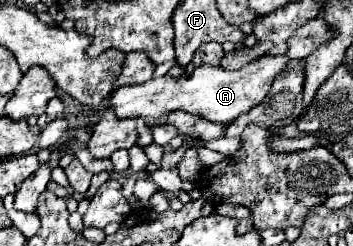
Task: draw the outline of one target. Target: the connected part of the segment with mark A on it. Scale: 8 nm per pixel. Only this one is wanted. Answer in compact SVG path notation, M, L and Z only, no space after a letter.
M261 56L259 60L249 62L247 66L235 72L223 68L199 66L189 76L181 78L163 76L137 86L121 86L111 94L107 108L111 108L119 120L141 118L141 116L163 118L169 112L183 110L211 122L231 122L239 114L249 112L255 104L259 104L267 96L275 76L285 68L287 60L289 60L287 56Z

